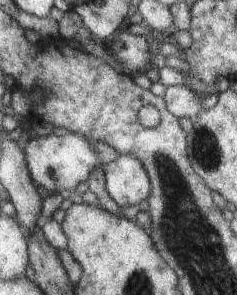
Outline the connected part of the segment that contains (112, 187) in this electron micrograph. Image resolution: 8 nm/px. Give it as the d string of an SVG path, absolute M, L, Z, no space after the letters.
M121 154L105 170L107 190L120 206L136 206L152 193L147 169L135 156Z

